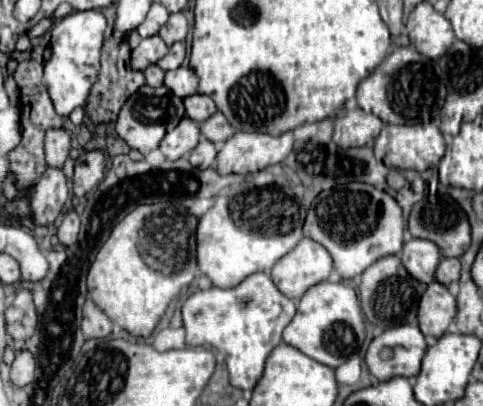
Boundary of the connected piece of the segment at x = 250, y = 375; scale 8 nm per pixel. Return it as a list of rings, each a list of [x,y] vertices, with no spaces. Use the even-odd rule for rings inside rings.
[[[264,272],[248,276],[234,288],[208,288],[194,292],[182,306],[188,346],[214,346],[224,354],[230,384],[252,390],[264,372],[268,354],[282,342],[282,330],[292,320],[296,306],[288,300]]]

